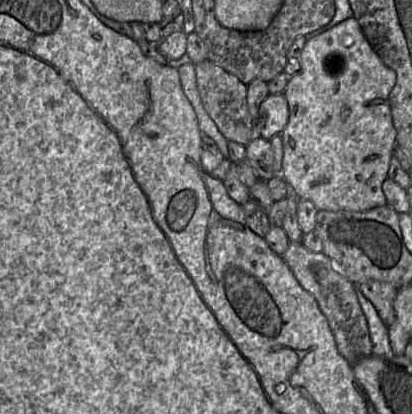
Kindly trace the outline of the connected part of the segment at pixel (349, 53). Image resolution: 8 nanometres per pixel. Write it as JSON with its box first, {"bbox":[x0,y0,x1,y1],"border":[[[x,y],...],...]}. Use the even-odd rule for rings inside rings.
{"bbox":[280,16,396,211],"border":[[[352,16],[307,41],[300,58],[300,69],[284,92],[289,117],[281,132],[283,158],[280,176],[298,199],[311,201],[317,210],[366,211],[387,205],[382,183],[396,146],[389,95],[396,83],[396,72],[386,66],[366,39]]]}

